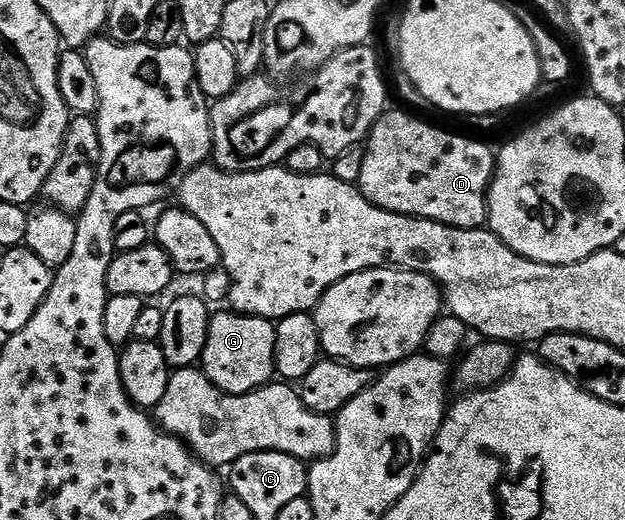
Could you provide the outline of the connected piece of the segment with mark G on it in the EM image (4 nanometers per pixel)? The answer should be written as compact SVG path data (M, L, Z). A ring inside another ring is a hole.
M237 311L215 312L210 319L208 339L202 352L201 368L223 393L250 393L275 376L275 322L268 317L251 317Z

